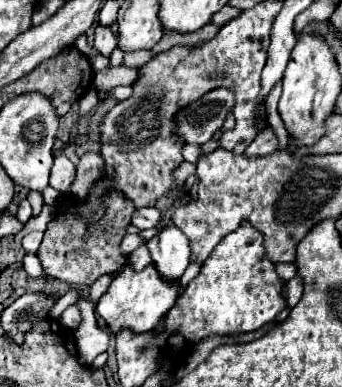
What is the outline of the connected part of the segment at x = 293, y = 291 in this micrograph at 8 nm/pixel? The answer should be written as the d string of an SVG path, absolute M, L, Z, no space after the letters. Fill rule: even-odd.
M296 274L292 280L286 282L286 296L288 296L288 308L294 308L300 300L300 292L304 290L302 278Z

